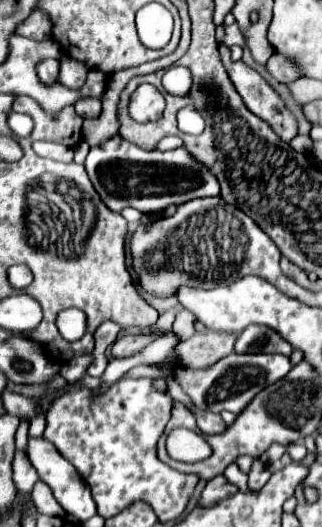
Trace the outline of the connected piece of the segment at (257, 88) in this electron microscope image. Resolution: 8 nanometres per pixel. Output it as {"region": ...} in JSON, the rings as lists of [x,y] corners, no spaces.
{"region":[[[221,43],[219,45],[221,61],[237,89],[237,93],[243,97],[243,103],[247,109],[257,115],[259,119],[267,121],[271,129],[279,135],[281,141],[289,143],[297,135],[297,121],[295,117],[283,107],[283,101],[279,95],[267,85],[267,81],[247,67],[243,61],[231,61],[229,59],[229,49]]]}

